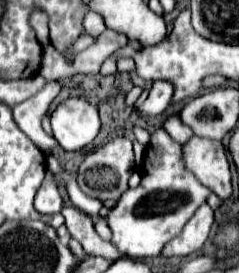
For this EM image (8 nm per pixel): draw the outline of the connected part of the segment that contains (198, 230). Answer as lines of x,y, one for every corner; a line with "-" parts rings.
204,203
188,219
182,233
162,249
162,257
186,257
190,253
200,251
210,235
212,223
214,223
214,211

